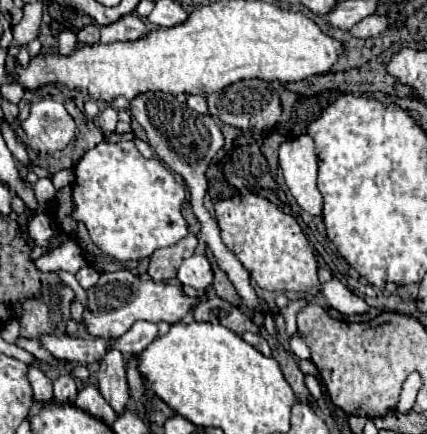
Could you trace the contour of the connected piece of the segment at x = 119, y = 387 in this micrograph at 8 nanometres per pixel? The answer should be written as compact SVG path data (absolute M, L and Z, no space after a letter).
M109 350L99 362L99 390L103 398L121 414L129 400L129 386L125 380L125 358L119 350Z

